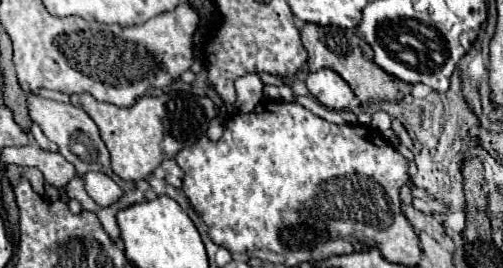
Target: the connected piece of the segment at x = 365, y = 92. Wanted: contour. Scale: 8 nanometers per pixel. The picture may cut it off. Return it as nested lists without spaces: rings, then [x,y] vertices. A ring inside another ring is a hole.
[[[304,23],[300,27],[300,35],[302,35],[302,45],[308,51],[308,63],[306,63],[308,73],[318,71],[322,67],[336,71],[352,87],[354,95],[362,103],[368,103],[368,99],[382,99],[382,101],[398,99],[400,101],[410,91],[408,85],[398,81],[396,77],[390,77],[386,71],[382,71],[382,69],[378,69],[378,65],[374,65],[374,61],[372,61],[374,53],[370,49],[370,45],[366,45],[360,37],[356,37],[354,31],[334,27],[334,25],[324,27],[324,25],[316,25],[316,23]]]

